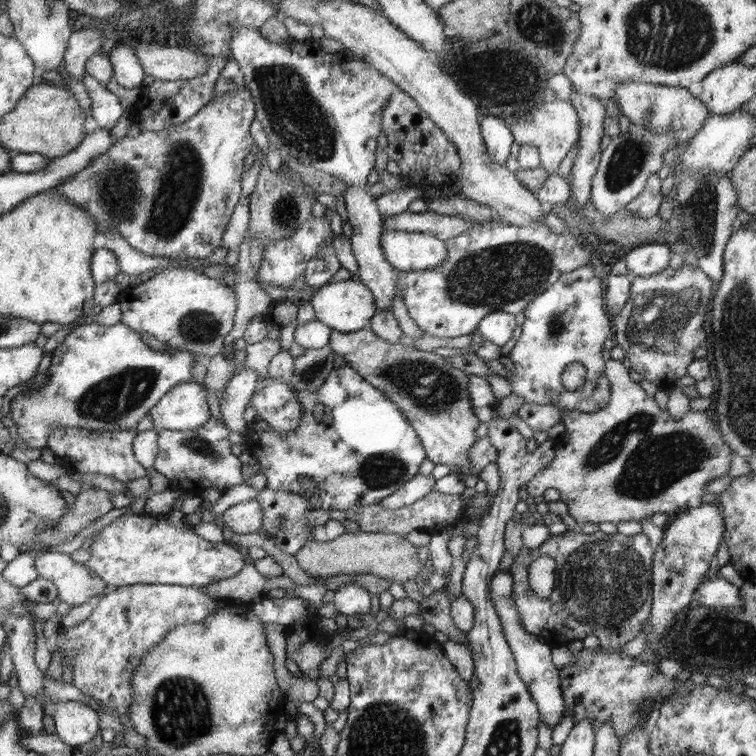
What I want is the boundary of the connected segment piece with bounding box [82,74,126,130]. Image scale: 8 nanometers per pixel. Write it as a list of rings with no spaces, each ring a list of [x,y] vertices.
[[[85,74],[82,80],[91,98],[90,115],[98,123],[99,129],[111,130],[126,109],[121,105],[119,98],[101,81],[89,74]]]

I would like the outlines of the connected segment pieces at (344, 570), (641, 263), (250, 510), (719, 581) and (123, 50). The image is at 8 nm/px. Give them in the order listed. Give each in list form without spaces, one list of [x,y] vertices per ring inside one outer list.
[[[360,531],[355,534],[342,534],[328,543],[312,539],[293,555],[306,573],[322,579],[336,574],[374,574],[404,585],[407,580],[420,581],[424,576],[418,548],[406,540],[404,535]]]
[[[634,243],[624,256],[630,274],[642,277],[655,276],[669,268],[670,247],[666,243]]]
[[[255,499],[228,508],[223,514],[224,525],[234,533],[253,534],[262,532],[265,508]]]
[[[718,576],[698,586],[698,602],[710,608],[738,608],[742,595],[737,586]]]
[[[132,46],[113,47],[107,52],[107,56],[113,62],[113,80],[129,89],[143,86],[146,72],[138,62]]]

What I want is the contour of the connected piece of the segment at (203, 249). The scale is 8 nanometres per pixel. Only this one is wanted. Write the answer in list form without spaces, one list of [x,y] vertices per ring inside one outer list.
[[[239,83],[239,88],[226,96],[215,97],[198,114],[180,125],[160,132],[140,133],[134,137],[115,139],[108,151],[98,155],[90,166],[69,176],[66,182],[55,186],[55,192],[68,197],[73,204],[89,211],[96,221],[98,232],[115,228],[132,248],[146,256],[164,259],[208,258],[222,244],[224,230],[228,228],[232,210],[242,196],[244,158],[252,153],[250,136],[257,109],[253,95]]]

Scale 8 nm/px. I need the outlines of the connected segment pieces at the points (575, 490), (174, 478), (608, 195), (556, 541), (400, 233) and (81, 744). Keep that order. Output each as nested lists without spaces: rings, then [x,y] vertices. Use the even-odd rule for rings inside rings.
[[[608,358],[606,376],[612,389],[606,408],[598,412],[570,409],[561,416],[565,431],[558,440],[554,460],[530,480],[528,494],[535,498],[543,495],[548,488],[558,490],[560,501],[568,507],[567,514],[576,519],[579,527],[588,522],[639,522],[657,512],[680,514],[688,510],[690,500],[702,504],[698,498],[704,494],[706,482],[724,476],[730,468],[732,448],[724,439],[720,425],[716,428],[716,422],[710,420],[706,411],[689,410],[682,418],[674,420],[670,412],[662,412],[658,408],[656,400],[640,388],[639,382],[628,376],[624,361]]]
[[[211,416],[208,423],[194,431],[174,432],[158,430],[158,455],[154,460],[156,472],[166,476],[170,489],[182,490],[190,496],[201,495],[208,488],[225,491],[244,482],[242,462],[230,452],[232,442],[228,440],[228,426],[222,419]]]
[[[630,123],[627,131],[611,138],[611,142],[602,151],[601,161],[591,186],[591,202],[604,216],[612,216],[632,202],[643,190],[652,173],[657,173],[667,149],[678,147],[672,131],[654,134],[642,125]]]
[[[568,530],[564,535],[551,538],[536,549],[522,550],[514,558],[509,568],[513,575],[513,599],[521,614],[522,624],[535,637],[546,641],[552,648],[565,646],[574,640],[582,640],[586,635],[594,635],[600,640],[603,649],[618,651],[638,636],[649,622],[653,607],[653,556],[655,549],[650,547],[648,536],[623,536],[622,534],[605,534],[598,530],[594,534],[584,534],[580,530]],[[541,556],[552,556],[557,561],[558,575],[556,590],[548,598],[541,598],[532,590],[529,583],[529,566]]]
[[[383,228],[381,247],[395,270],[421,271],[440,266],[448,258],[446,240],[430,234]]]
[[[80,701],[57,703],[53,719],[58,739],[70,747],[86,748],[101,731],[98,712]]]

